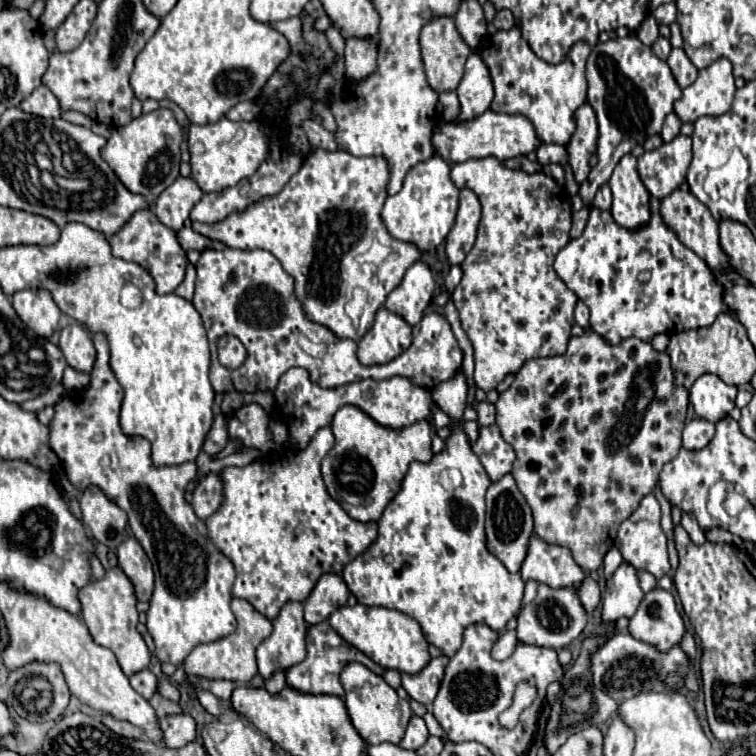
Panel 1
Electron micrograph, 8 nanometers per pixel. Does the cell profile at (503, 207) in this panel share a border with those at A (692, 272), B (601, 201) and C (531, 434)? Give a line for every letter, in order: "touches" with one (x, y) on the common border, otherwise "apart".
A: touches (559, 276)
B: apart
C: touches (545, 357)

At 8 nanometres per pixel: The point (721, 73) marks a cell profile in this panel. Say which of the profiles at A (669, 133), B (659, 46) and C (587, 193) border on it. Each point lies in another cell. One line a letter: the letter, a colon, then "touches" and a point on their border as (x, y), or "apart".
A: touches (678, 117)
B: apart
C: touches (675, 100)

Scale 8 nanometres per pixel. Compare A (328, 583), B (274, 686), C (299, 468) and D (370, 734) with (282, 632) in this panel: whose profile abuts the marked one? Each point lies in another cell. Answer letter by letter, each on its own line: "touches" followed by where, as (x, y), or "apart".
A: touches (304, 615)
B: touches (273, 674)
C: touches (285, 604)
D: apart

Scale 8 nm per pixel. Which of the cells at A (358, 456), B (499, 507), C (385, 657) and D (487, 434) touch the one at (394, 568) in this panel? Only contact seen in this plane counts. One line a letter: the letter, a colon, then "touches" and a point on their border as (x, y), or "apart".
A: touches (401, 483)
B: touches (486, 537)
C: touches (403, 613)
D: touches (480, 462)

